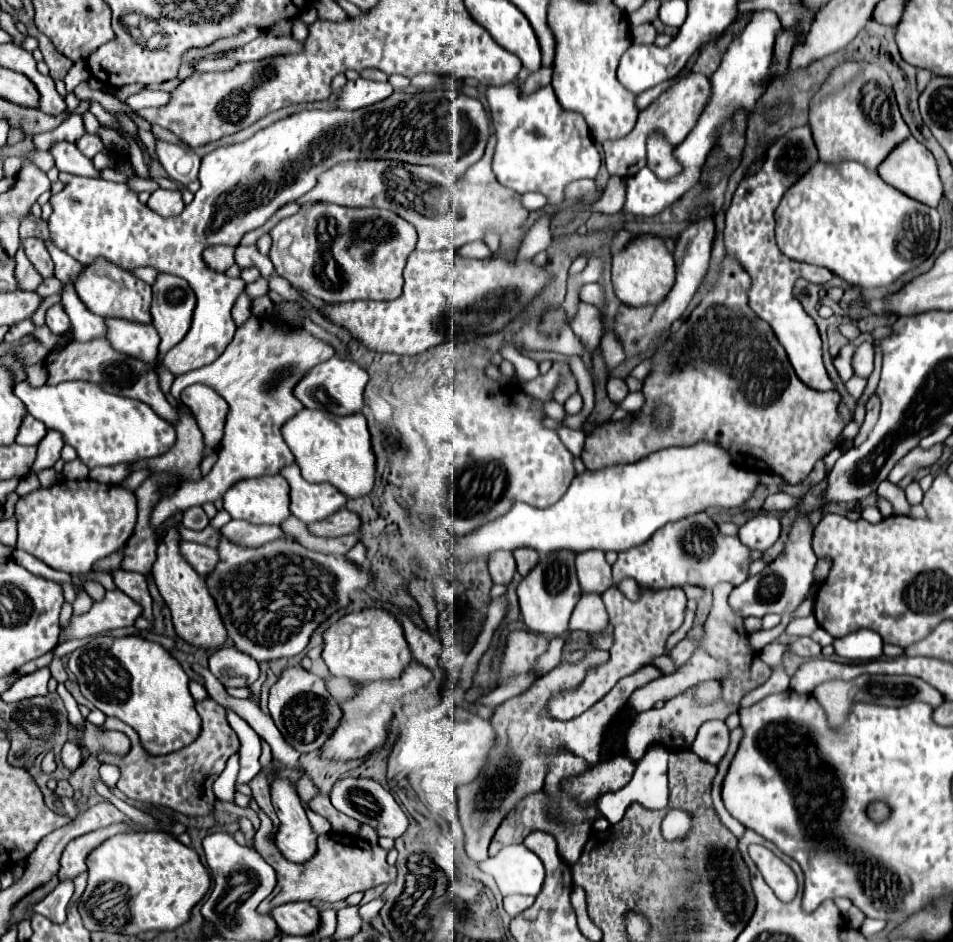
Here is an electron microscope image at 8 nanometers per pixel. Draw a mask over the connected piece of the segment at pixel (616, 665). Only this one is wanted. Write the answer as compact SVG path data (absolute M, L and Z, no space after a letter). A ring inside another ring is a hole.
M612 586L602 594L602 600L606 604L610 622L614 626L614 644L610 648L610 660L608 664L592 670L584 686L556 694L556 698L550 700L548 714L554 716L556 720L570 720L582 714L592 704L596 704L602 696L606 696L620 678L650 664L654 656L662 656L666 652L668 636L682 626L684 614L686 614L686 594L682 588L662 588L662 590L642 588L640 598L632 602L616 586Z

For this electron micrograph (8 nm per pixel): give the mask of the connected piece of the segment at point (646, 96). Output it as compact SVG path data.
M676 78L666 80L666 82L662 82L662 84L654 86L652 90L646 90L644 94L640 94L640 96L638 96L638 102L636 102L636 104L640 106L640 110L642 110L642 108L646 108L646 106L650 106L650 104L652 104L652 102L654 102L654 100L656 100L656 98L658 98L658 96L664 92L664 90L668 90L668 88L670 88L674 82L676 82Z

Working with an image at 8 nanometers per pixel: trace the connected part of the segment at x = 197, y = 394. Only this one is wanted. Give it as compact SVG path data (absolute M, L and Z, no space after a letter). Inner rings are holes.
M192 384L188 386L182 394L180 400L194 412L196 422L204 434L206 442L206 454L218 450L220 440L222 440L222 428L224 428L224 418L228 414L228 404L226 400L216 394L206 384Z

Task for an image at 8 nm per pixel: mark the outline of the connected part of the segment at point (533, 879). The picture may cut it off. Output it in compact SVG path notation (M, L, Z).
M524 844L506 846L504 850L500 850L500 854L482 862L480 870L494 876L502 896L538 896L546 878L542 860Z

